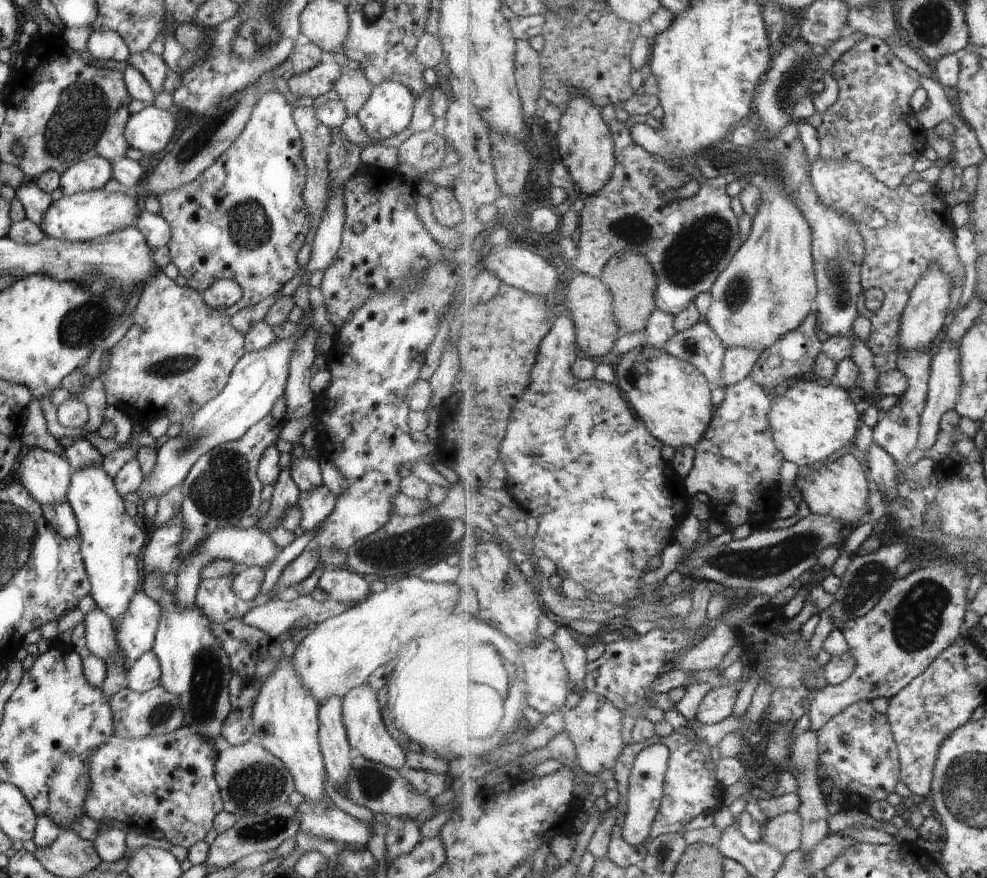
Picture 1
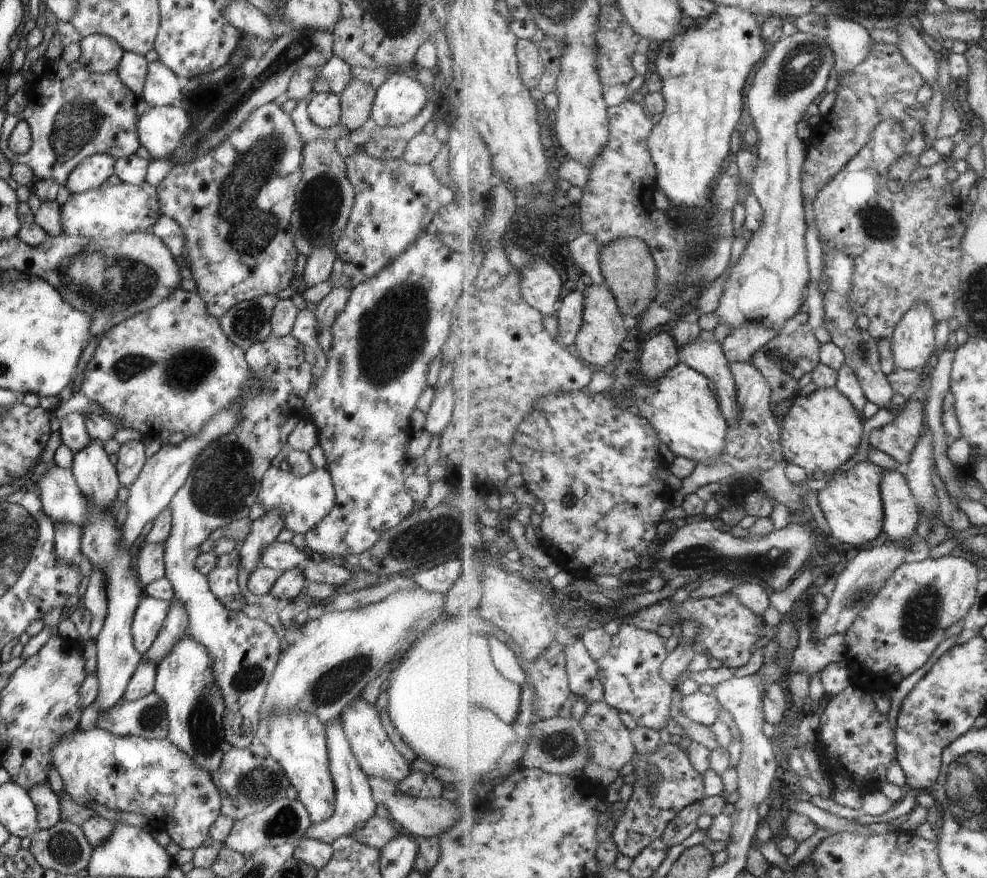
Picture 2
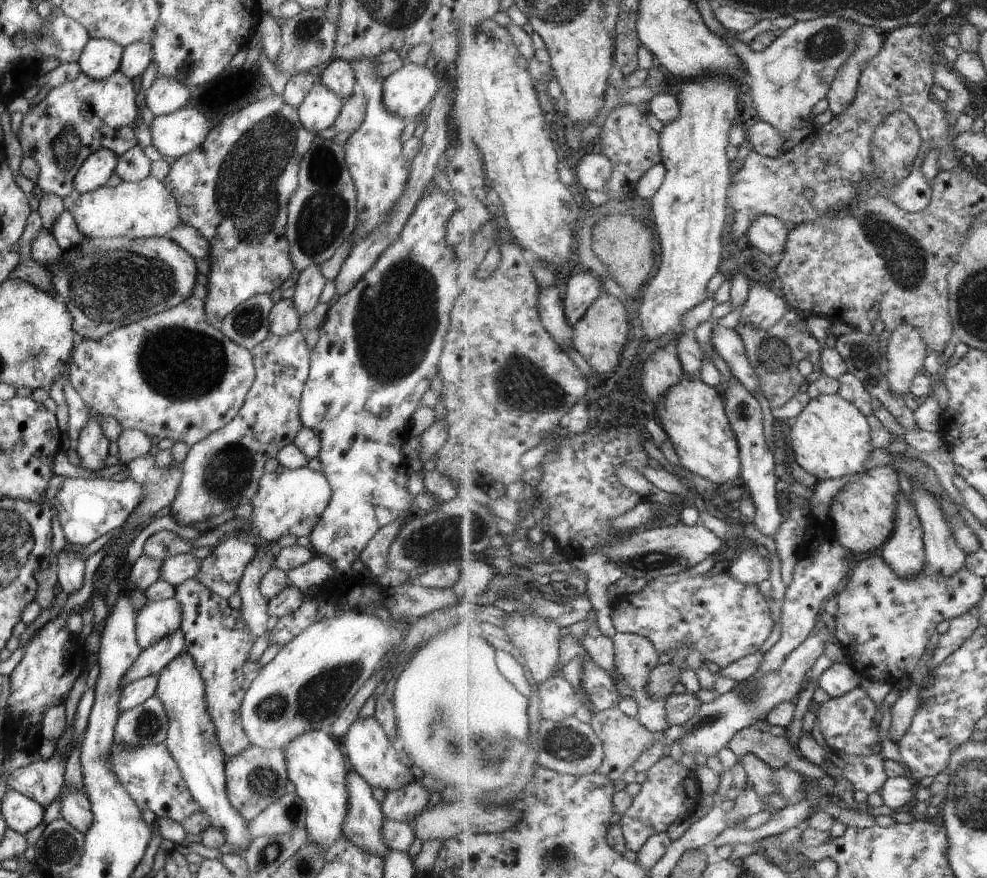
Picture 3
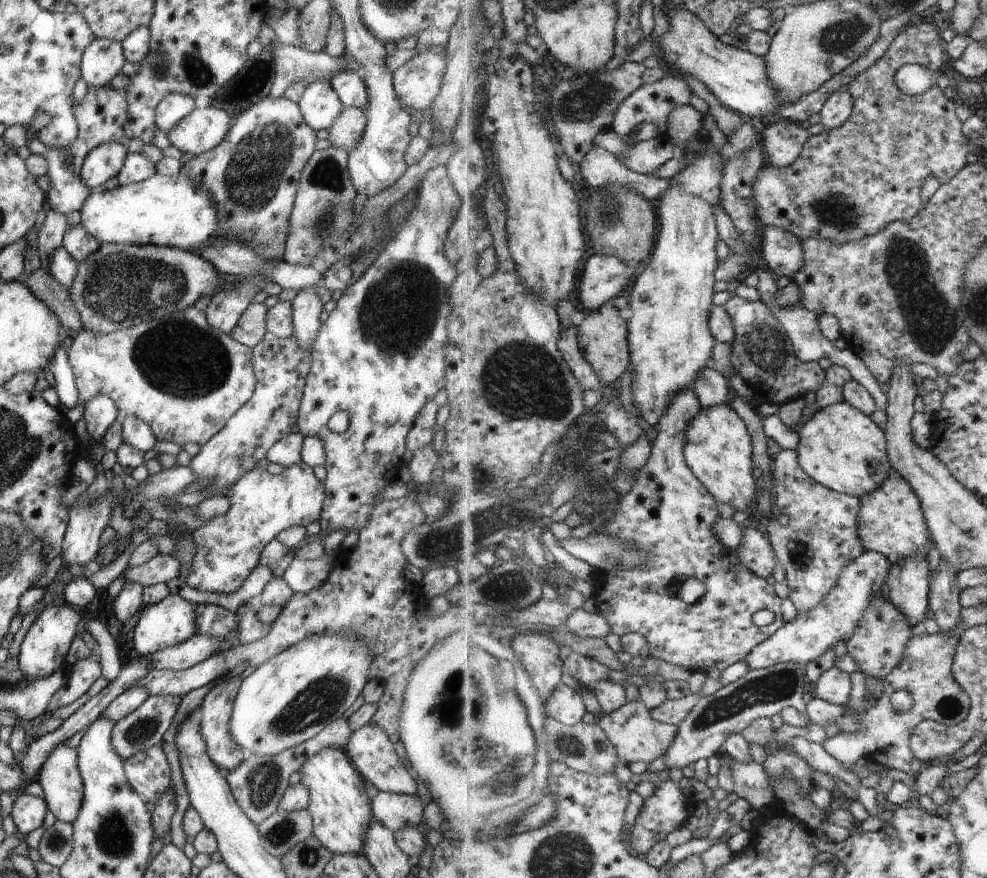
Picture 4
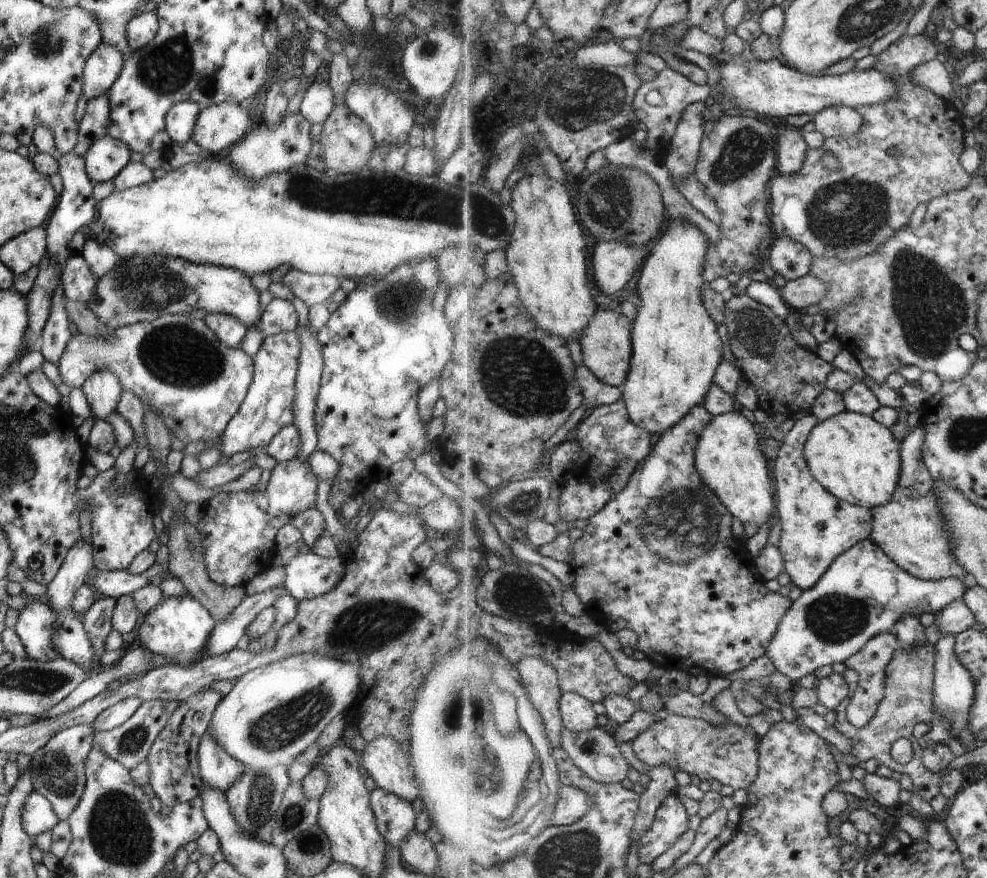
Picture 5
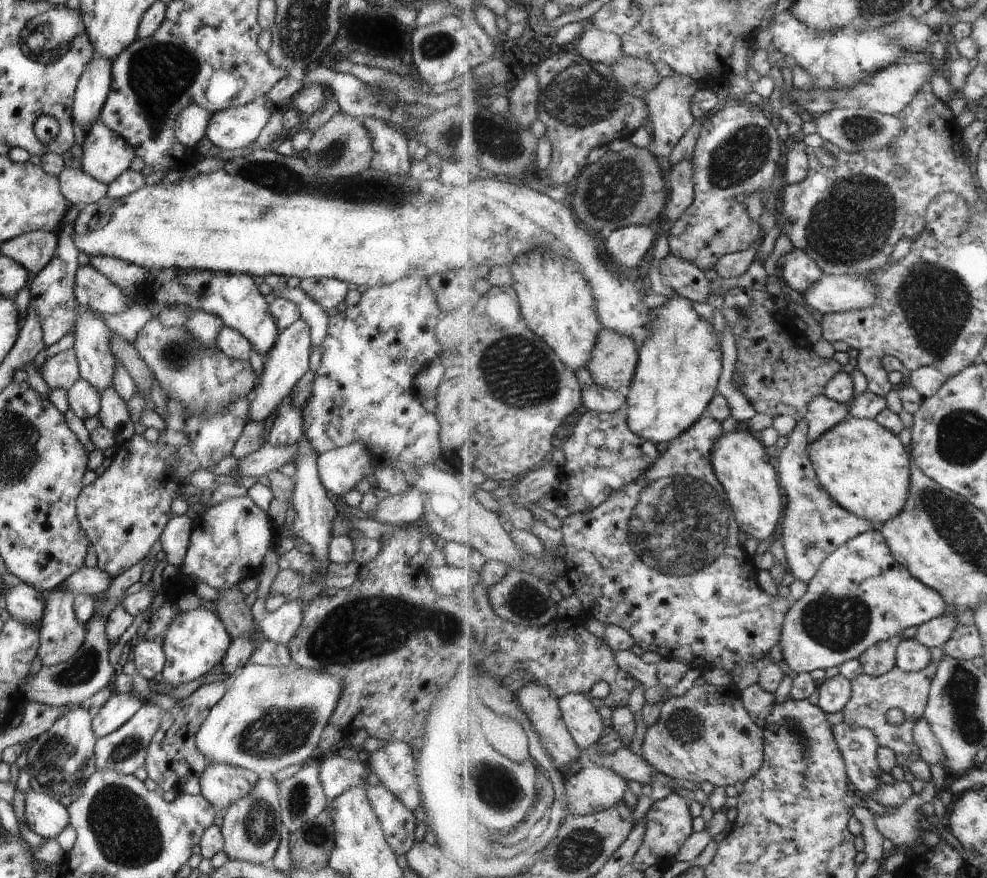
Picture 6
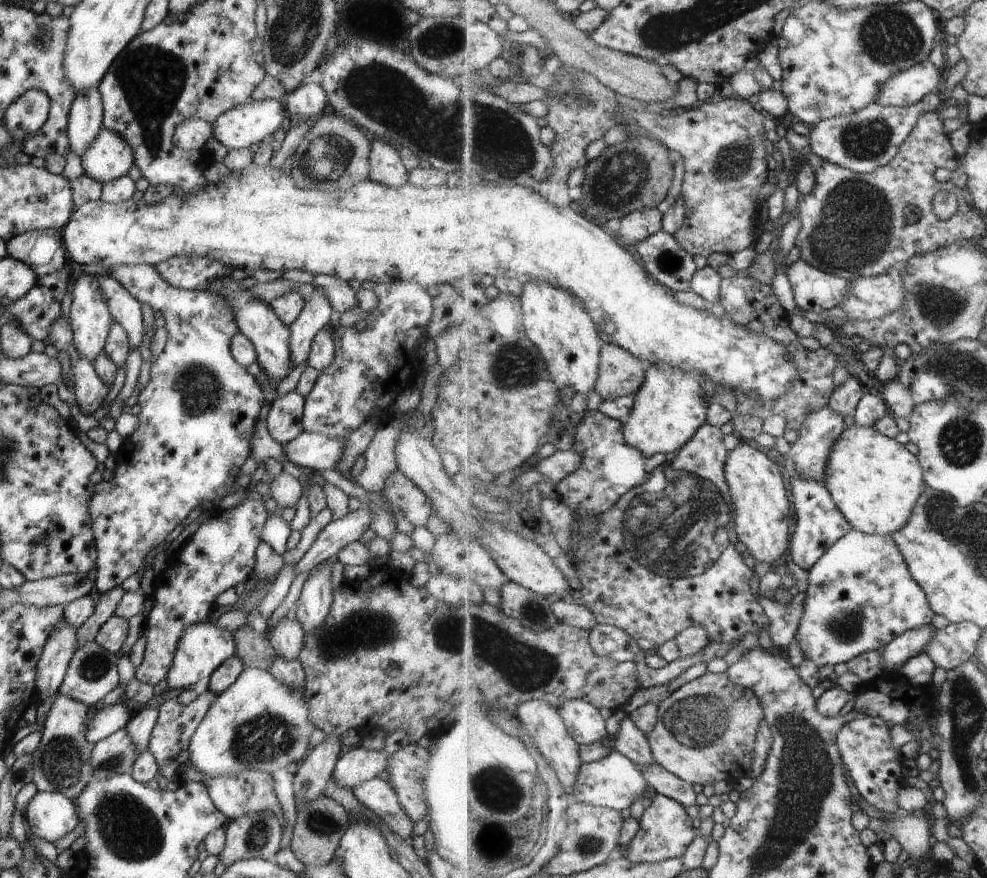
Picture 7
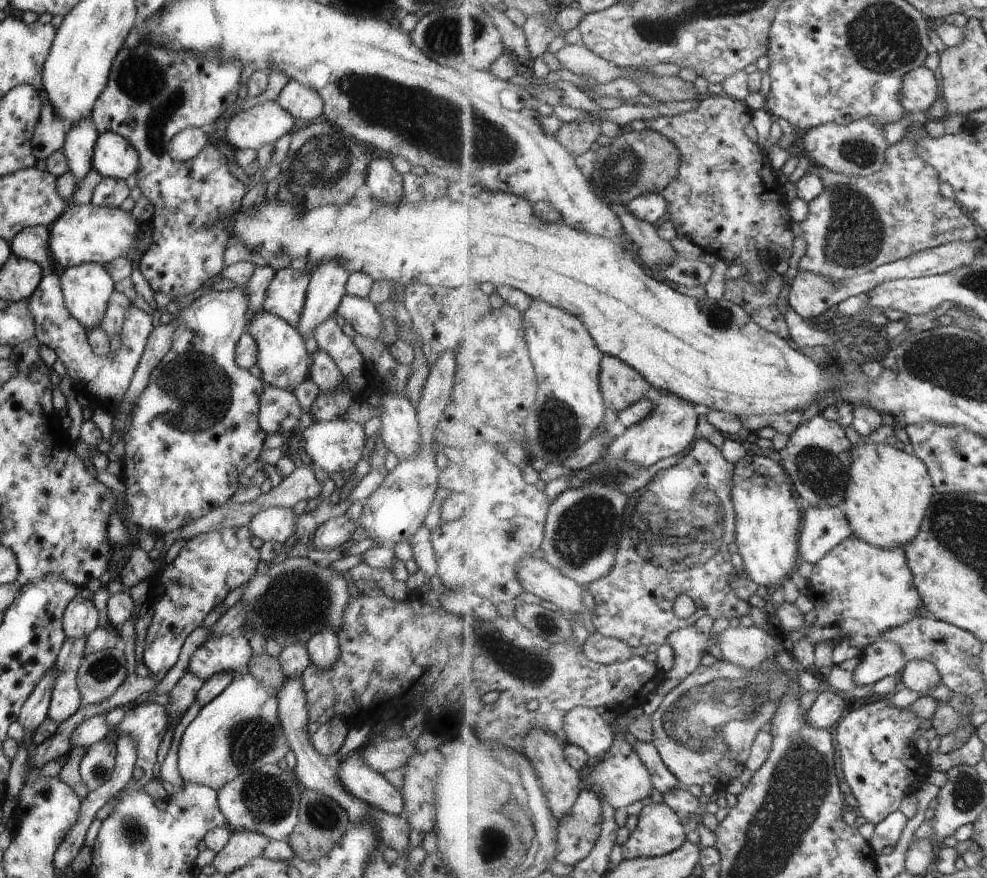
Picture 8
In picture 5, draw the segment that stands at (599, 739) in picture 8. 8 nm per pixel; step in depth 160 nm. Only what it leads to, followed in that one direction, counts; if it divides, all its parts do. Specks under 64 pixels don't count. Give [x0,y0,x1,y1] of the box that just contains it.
[560,692,598,732]

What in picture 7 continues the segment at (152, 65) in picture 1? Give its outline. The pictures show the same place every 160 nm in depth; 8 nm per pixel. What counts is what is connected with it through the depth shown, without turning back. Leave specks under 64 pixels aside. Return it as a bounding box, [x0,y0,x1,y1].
[172,117,212,151]

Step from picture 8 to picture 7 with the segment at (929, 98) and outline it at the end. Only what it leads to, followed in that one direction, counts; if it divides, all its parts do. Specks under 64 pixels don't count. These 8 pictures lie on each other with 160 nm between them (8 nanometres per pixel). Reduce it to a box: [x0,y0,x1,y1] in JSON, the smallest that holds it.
[876,61,941,107]

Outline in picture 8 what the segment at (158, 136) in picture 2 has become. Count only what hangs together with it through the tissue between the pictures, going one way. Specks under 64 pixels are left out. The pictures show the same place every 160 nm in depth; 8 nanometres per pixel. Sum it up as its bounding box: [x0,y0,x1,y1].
[223,101,293,150]

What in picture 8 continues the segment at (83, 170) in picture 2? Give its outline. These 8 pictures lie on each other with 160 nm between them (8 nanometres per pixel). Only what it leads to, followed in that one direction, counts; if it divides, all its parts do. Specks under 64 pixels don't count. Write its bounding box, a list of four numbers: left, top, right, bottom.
[91,131,139,180]

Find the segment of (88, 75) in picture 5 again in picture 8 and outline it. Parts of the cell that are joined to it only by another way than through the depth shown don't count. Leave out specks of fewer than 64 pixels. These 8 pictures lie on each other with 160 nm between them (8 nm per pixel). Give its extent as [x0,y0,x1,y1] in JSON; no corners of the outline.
[61,116,99,184]

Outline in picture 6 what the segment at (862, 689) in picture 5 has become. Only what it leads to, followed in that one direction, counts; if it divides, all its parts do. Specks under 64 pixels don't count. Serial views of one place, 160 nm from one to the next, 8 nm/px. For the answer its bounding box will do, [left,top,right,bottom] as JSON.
[858,640,897,677]

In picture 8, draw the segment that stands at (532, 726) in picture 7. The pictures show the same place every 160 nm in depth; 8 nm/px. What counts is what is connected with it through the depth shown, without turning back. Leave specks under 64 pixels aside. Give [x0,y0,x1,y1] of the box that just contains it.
[521,725,583,820]

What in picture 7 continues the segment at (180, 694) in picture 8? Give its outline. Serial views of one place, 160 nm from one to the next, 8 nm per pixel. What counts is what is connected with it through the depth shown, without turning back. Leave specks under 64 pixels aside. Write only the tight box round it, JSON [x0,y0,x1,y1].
[145,689,215,786]

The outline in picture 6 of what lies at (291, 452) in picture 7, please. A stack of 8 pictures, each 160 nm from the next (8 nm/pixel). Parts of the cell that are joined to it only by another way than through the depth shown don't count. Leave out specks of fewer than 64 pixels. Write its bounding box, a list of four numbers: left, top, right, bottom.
[234,442,296,478]

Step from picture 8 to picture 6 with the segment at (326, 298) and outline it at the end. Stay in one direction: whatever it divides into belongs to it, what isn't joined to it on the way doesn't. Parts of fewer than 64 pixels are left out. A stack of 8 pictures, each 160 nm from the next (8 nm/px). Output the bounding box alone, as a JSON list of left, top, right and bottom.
[246,316,310,423]

